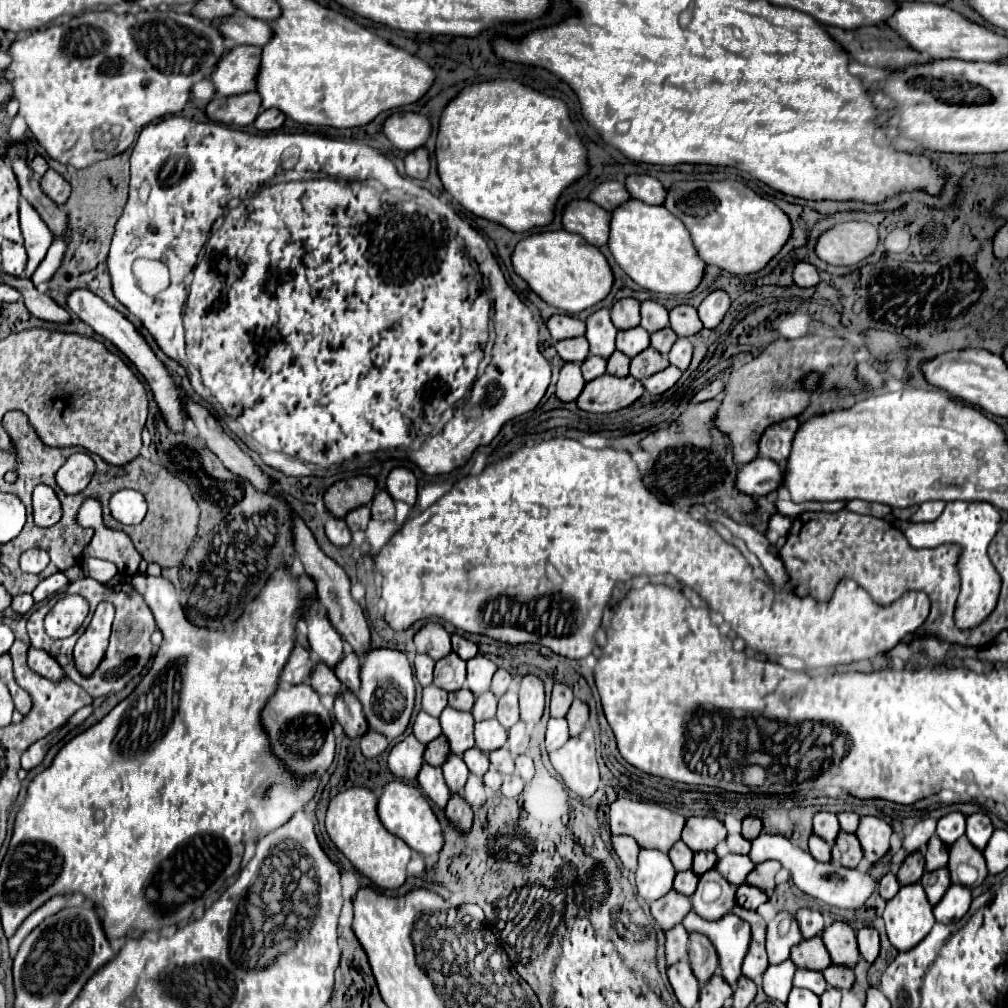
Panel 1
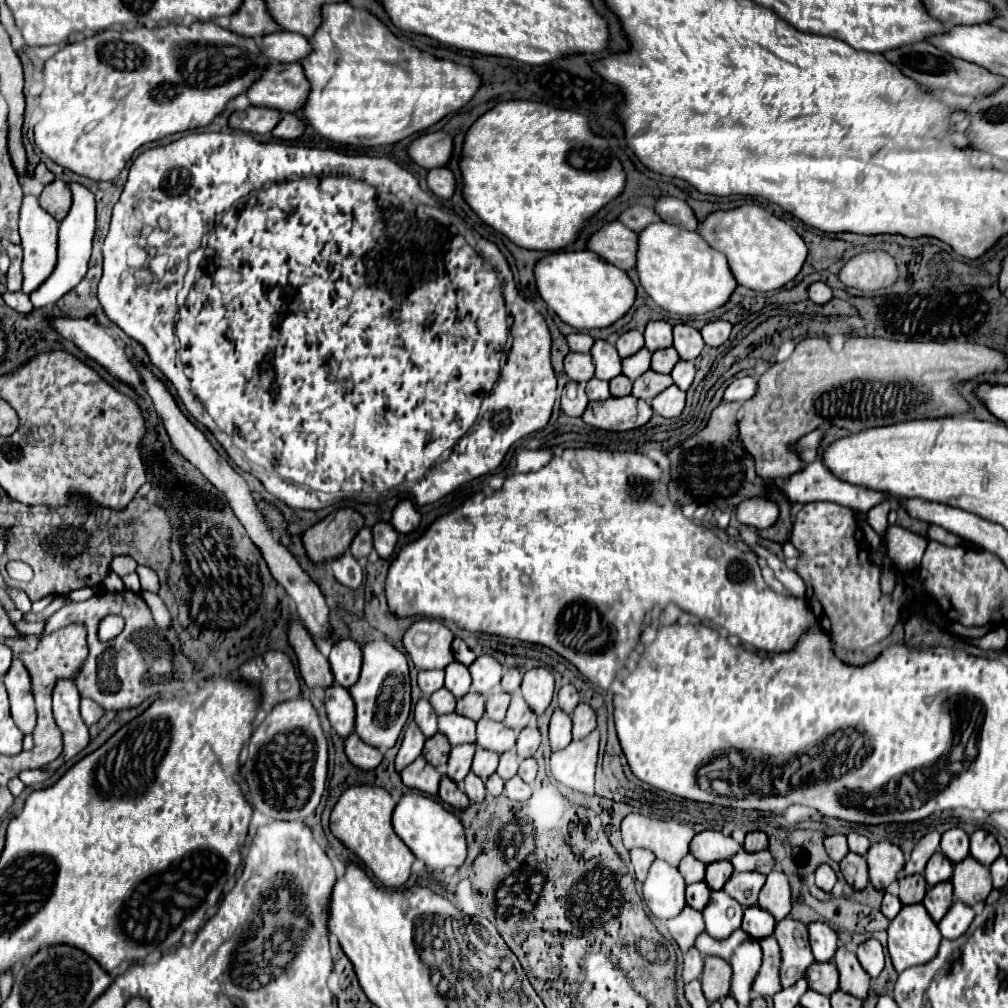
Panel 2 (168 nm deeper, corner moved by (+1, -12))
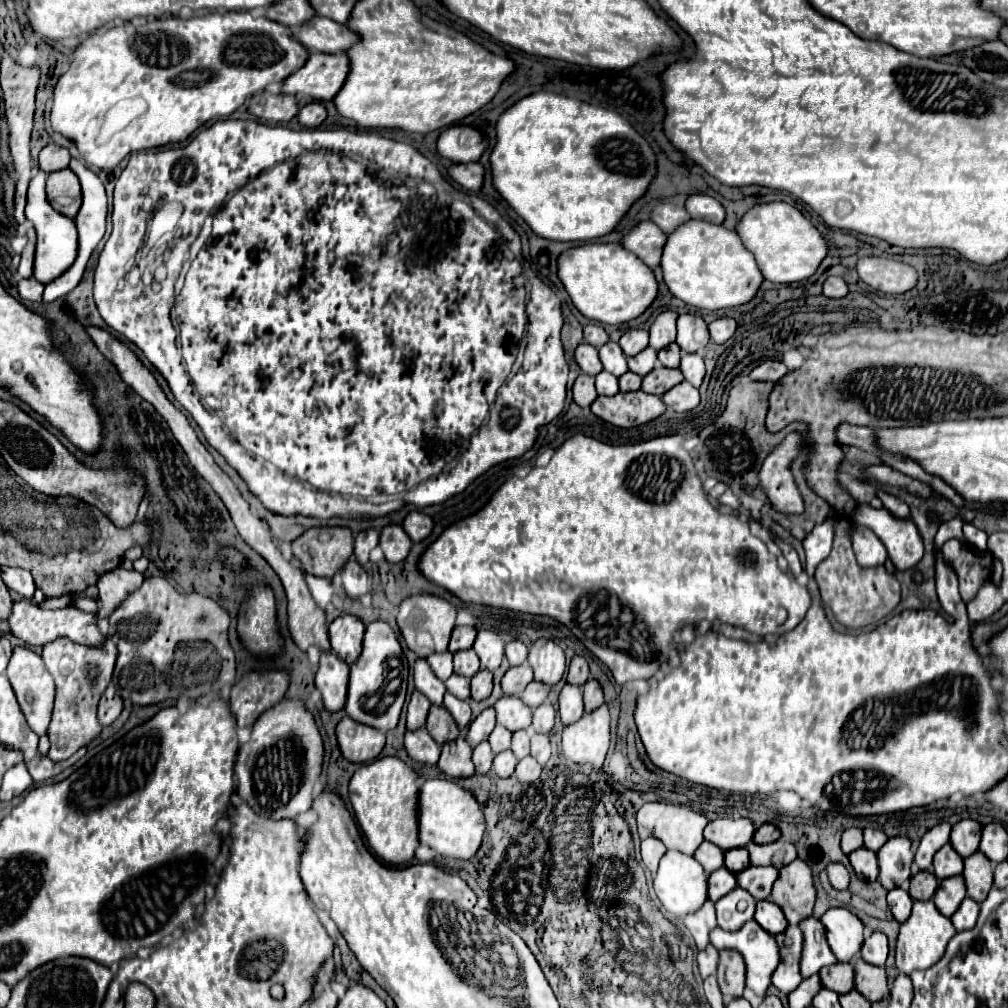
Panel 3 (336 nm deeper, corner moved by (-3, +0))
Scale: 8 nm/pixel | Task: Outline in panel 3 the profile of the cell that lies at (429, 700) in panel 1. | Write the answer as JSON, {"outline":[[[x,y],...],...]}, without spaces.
{"outline":[[[453,674],[453,676],[445,682],[445,686],[447,686],[447,690],[449,690],[451,694],[455,694],[455,696],[457,696],[457,698],[461,698],[461,700],[469,700],[469,698],[471,698],[469,678],[465,678],[465,676]]]}

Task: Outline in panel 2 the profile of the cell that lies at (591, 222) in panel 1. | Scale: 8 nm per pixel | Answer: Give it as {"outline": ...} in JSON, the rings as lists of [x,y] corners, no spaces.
{"outline":[[[609,222],[593,232],[587,240],[587,248],[599,254],[609,264],[619,266],[621,270],[635,268],[635,246],[637,234],[625,228],[621,222]]]}

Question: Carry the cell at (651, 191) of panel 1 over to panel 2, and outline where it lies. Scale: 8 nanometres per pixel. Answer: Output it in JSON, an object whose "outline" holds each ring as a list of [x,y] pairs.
{"outline":[[[661,196],[655,202],[655,214],[661,216],[667,224],[675,224],[683,230],[695,230],[697,228],[697,218],[693,216],[693,210],[679,198],[671,196]]]}

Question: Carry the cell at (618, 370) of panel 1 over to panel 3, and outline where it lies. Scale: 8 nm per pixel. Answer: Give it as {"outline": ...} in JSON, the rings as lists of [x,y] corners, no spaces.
{"outline":[[[625,372],[621,378],[619,378],[619,388],[621,392],[635,392],[641,388],[641,376],[633,374],[633,372]]]}

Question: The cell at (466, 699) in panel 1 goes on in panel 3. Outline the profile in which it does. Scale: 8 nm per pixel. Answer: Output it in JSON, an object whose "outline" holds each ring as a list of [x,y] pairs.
{"outline":[[[479,670],[471,678],[471,698],[473,700],[485,700],[493,690],[493,672]]]}

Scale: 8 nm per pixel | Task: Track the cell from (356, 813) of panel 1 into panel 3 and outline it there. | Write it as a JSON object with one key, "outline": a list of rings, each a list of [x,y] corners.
{"outline":[[[383,756],[361,766],[349,782],[349,800],[371,850],[387,864],[405,864],[419,846],[419,774],[401,758]]]}

